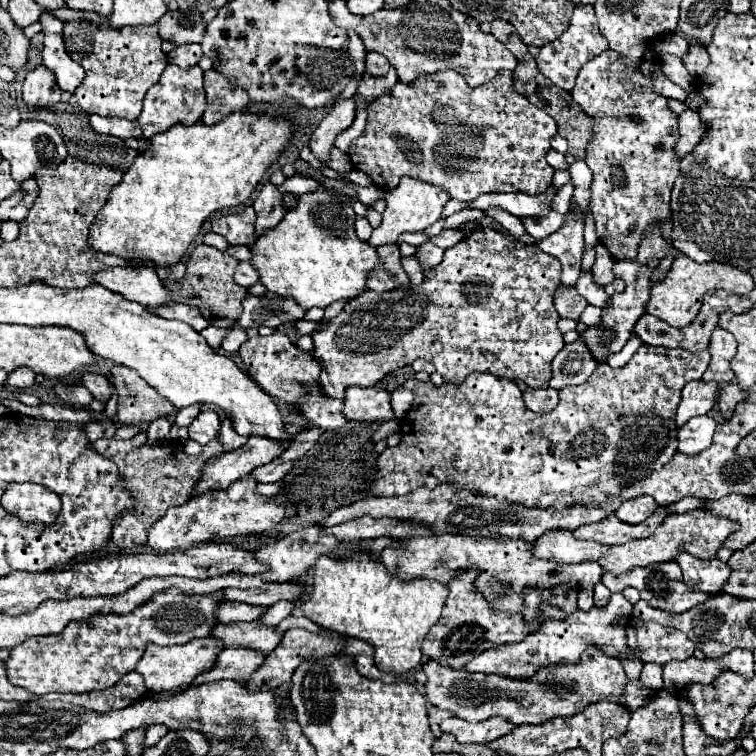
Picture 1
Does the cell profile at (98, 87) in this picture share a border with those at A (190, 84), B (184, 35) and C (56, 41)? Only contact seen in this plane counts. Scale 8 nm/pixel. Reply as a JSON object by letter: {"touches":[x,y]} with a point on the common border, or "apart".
{"A":{"touches":[148,90]},"B":{"touches":[159,32]},"C":{"touches":[72,59]}}

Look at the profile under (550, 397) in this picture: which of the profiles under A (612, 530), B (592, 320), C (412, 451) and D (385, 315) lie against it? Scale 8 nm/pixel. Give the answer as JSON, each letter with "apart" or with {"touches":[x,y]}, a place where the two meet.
{"A":"apart","B":"apart","C":{"touches":[540,412]},"D":{"touches":[536,387]}}

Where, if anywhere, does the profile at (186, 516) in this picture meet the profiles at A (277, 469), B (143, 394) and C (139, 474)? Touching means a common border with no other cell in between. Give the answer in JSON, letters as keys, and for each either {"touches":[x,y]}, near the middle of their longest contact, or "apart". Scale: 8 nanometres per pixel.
{"A":{"touches":[254,478]},"B":"apart","C":{"touches":[163,516]}}

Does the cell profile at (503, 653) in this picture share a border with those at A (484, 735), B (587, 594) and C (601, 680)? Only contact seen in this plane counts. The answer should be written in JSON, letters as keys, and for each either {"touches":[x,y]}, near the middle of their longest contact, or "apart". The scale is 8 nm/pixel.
{"A":"apart","B":{"touches":[587,610]},"C":{"touches":[544,666]}}

